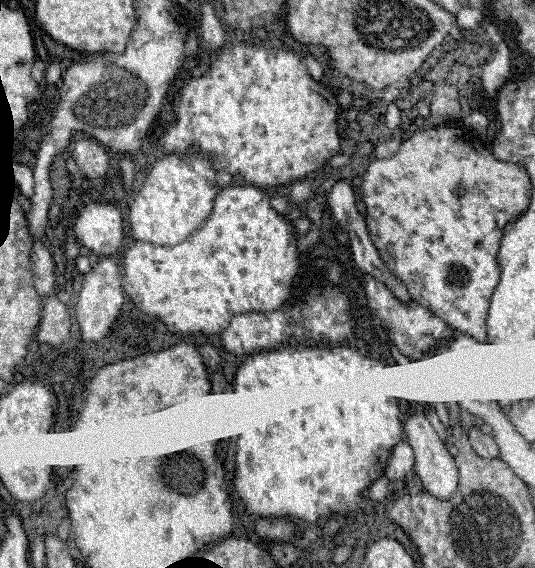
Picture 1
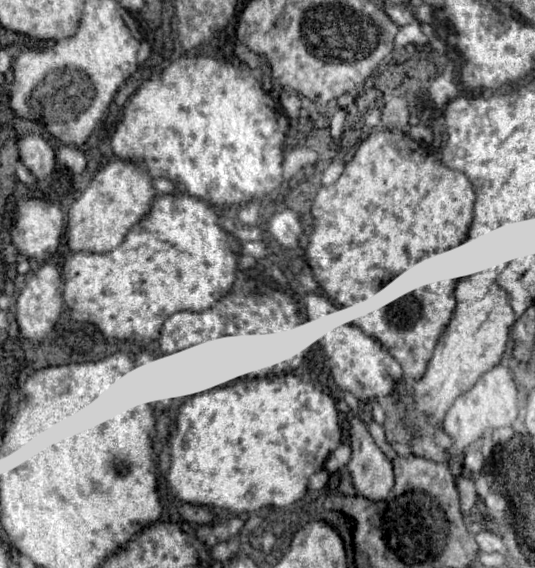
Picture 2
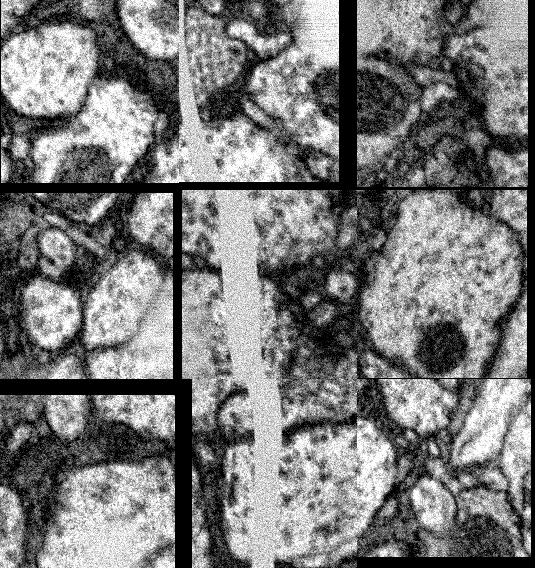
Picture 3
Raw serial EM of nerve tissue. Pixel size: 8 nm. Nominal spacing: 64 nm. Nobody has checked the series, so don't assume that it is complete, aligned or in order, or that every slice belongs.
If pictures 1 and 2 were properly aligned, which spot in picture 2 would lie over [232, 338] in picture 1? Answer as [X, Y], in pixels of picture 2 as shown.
[164, 339]

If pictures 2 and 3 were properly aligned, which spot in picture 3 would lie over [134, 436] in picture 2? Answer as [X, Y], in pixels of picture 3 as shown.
[168, 510]

